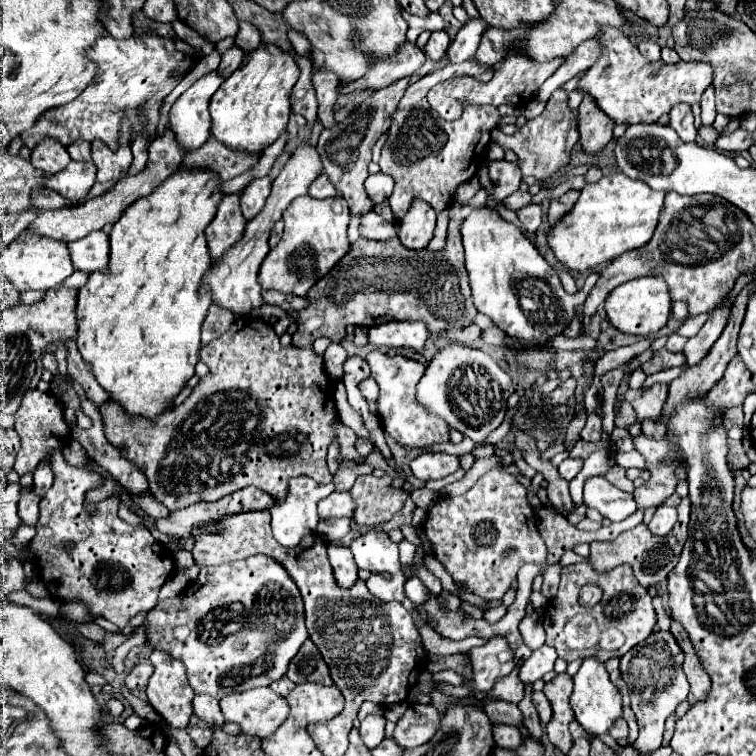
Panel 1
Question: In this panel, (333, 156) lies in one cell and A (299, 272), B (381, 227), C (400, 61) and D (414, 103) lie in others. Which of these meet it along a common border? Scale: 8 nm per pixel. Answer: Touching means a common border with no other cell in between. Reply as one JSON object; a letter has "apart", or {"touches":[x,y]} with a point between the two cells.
{"A":{"touches":[346,203]},"B":{"touches":[368,213]},"C":{"touches":[391,84]},"D":{"touches":[397,109]}}

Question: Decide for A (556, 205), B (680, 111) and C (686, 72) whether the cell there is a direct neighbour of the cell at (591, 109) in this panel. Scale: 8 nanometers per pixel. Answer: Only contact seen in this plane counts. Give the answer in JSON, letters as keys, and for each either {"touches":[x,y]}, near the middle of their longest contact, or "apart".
{"A":"apart","B":"apart","C":{"touches":[601,107]}}

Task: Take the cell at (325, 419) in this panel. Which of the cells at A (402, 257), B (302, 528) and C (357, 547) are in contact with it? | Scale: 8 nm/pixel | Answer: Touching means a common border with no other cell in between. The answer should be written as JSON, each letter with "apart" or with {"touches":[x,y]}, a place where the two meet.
{"A":{"touches":[300,347]},"B":{"touches":[293,477]},"C":"apart"}

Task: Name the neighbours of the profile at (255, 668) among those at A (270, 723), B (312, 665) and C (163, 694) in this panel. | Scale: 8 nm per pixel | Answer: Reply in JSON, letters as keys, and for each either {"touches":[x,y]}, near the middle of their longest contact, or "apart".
{"A":{"touches":[244,690]},"B":{"touches":[294,656]},"C":{"touches":[182,663]}}

